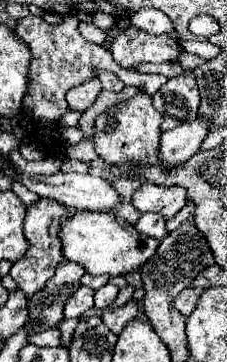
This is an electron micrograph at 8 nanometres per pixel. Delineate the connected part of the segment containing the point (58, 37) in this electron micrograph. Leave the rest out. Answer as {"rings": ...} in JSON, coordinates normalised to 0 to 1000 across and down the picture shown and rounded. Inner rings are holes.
{"rings":[[[115,44],[115,50],[79,55],[79,72],[70,72],[70,99],[123,122],[132,149],[141,149],[141,160],[132,160],[132,243],[123,243],[115,265],[97,271],[97,293],[123,320],[115,354],[123,354],[123,376],[141,376],[167,398],[185,398],[194,420],[211,431],[264,431],[264,420],[273,420],[273,403],[264,403],[273,398],[264,365],[282,354],[273,320],[317,304],[291,276],[291,254],[308,243],[423,215],[449,193],[511,193],[511,204],[537,215],[537,227],[555,238],[626,243],[661,265],[740,227],[740,215],[714,204],[537,199],[520,188],[520,177],[502,177],[502,166],[467,133],[449,133],[414,116],[388,116],[352,99],[344,66],[352,66],[344,44],[291,44],[256,72],[229,72],[194,50],[167,50],[167,44]],[[220,387],[256,387],[256,409]]]}

